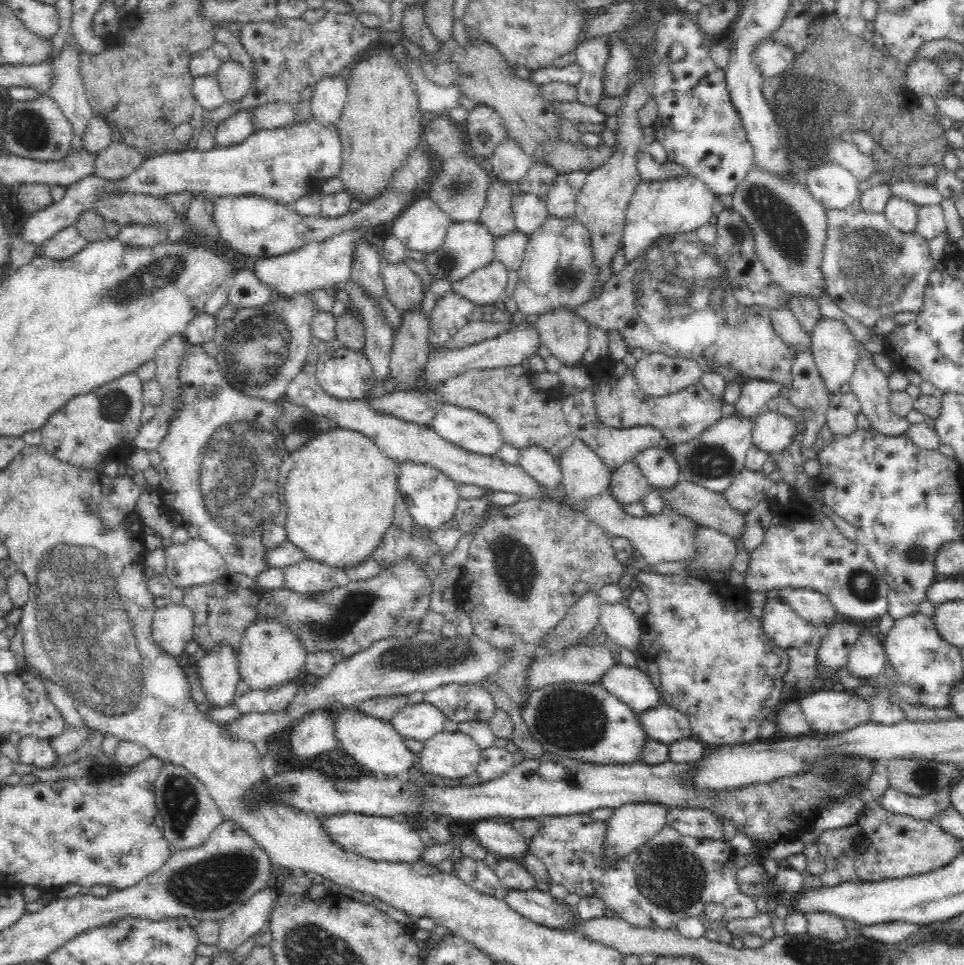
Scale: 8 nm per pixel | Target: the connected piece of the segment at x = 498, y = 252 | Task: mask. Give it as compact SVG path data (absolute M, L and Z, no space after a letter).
M518 231L495 237L494 259L502 262L508 270L518 271L522 265L527 244L527 234Z

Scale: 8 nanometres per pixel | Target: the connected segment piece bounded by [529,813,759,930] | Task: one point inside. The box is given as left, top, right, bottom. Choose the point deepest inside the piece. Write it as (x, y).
(671, 876)

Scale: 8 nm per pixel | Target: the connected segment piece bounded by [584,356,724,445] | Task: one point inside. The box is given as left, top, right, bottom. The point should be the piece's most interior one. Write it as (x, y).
(619, 402)

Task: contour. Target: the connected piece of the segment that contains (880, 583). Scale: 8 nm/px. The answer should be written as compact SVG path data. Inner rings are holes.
M799 500L794 504L790 503L783 512L778 512L778 516L774 516L774 523L770 523L769 528L766 528L763 541L750 553L748 566L743 574L744 585L754 592L779 590L785 587L812 588L824 594L835 607L838 617L845 620L868 622L881 618L887 612L890 588L870 558L866 547L857 541L846 539L835 526L834 520L812 510Z

